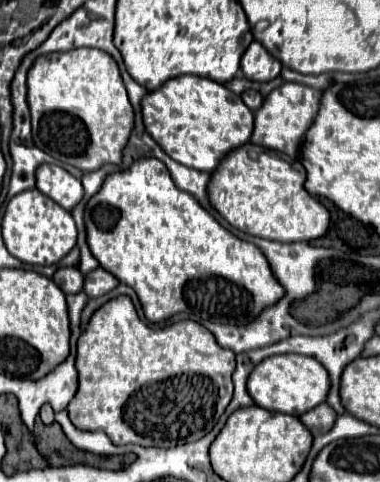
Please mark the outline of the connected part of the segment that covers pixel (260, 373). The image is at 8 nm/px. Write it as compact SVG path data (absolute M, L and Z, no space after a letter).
M276 355L260 361L248 375L246 389L256 405L268 411L300 415L326 401L330 379L326 369L306 355Z

